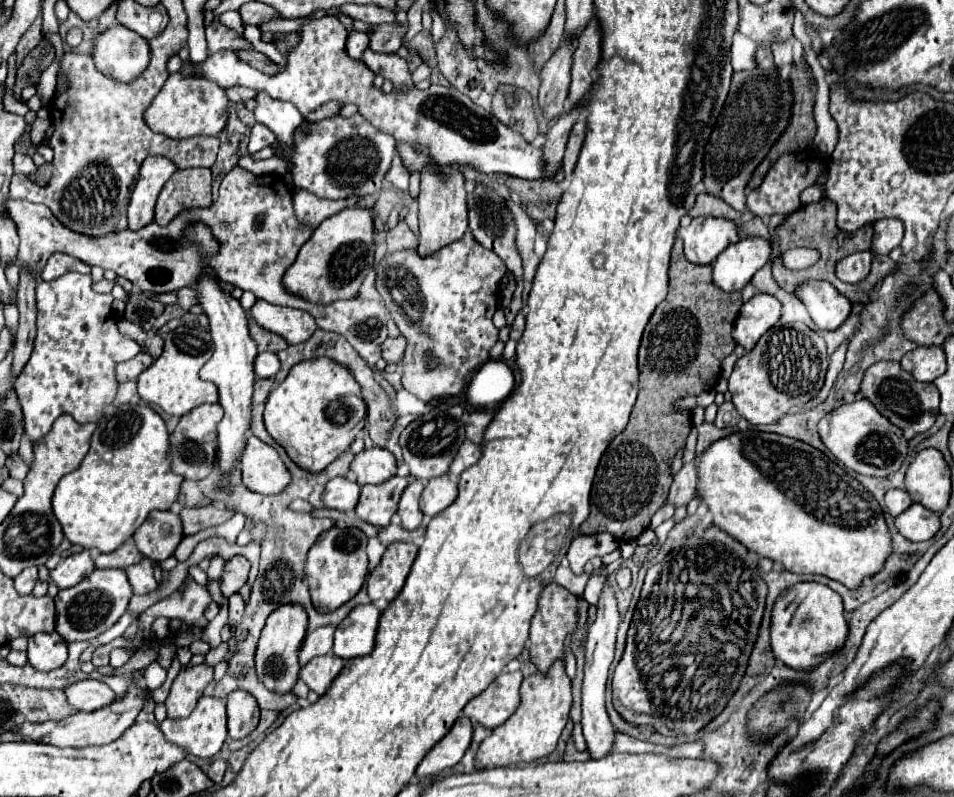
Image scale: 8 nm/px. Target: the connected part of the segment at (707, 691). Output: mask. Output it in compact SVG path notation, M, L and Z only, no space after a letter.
M710 525L704 529L702 535L692 535L688 537L680 549L672 551L670 555L666 555L660 563L652 565L644 577L644 587L642 587L642 595L640 601L636 603L634 609L634 617L626 635L626 647L622 653L622 659L618 661L616 669L614 669L614 677L612 677L612 705L614 709L620 713L622 719L626 721L634 721L636 715L648 715L654 717L658 721L662 721L672 733L676 735L696 735L700 729L704 729L714 717L718 717L724 707L728 705L728 701L732 699L732 695L736 693L736 689L740 687L740 681L746 673L748 667L748 659L750 653L754 649L754 643L758 639L758 629L764 617L764 609L766 609L766 595L768 595L768 585L760 575L760 567L758 567L758 555L750 553L740 541L736 541L734 537L730 537L728 533L724 533L722 529L718 529L716 525Z

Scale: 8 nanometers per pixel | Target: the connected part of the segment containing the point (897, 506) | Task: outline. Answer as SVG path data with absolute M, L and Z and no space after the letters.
M888 489L888 493L886 493L886 505L888 505L890 513L896 517L896 515L900 515L902 511L906 511L912 505L912 499L902 489Z

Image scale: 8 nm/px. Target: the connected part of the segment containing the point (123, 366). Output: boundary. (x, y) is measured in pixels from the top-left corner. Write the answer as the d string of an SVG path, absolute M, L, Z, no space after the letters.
M142 351L142 353L138 353L136 357L132 357L132 359L124 361L124 363L120 363L120 365L116 367L116 377L118 377L118 381L122 383L122 381L136 379L146 367L152 365L152 361L154 361L154 357Z

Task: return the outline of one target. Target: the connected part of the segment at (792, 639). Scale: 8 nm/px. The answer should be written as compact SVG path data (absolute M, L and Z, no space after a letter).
M798 583L786 589L774 609L772 609L772 627L770 641L774 657L780 659L786 667L794 671L812 671L830 653L840 651L848 637L848 621L844 617L842 597L826 585L820 583Z

